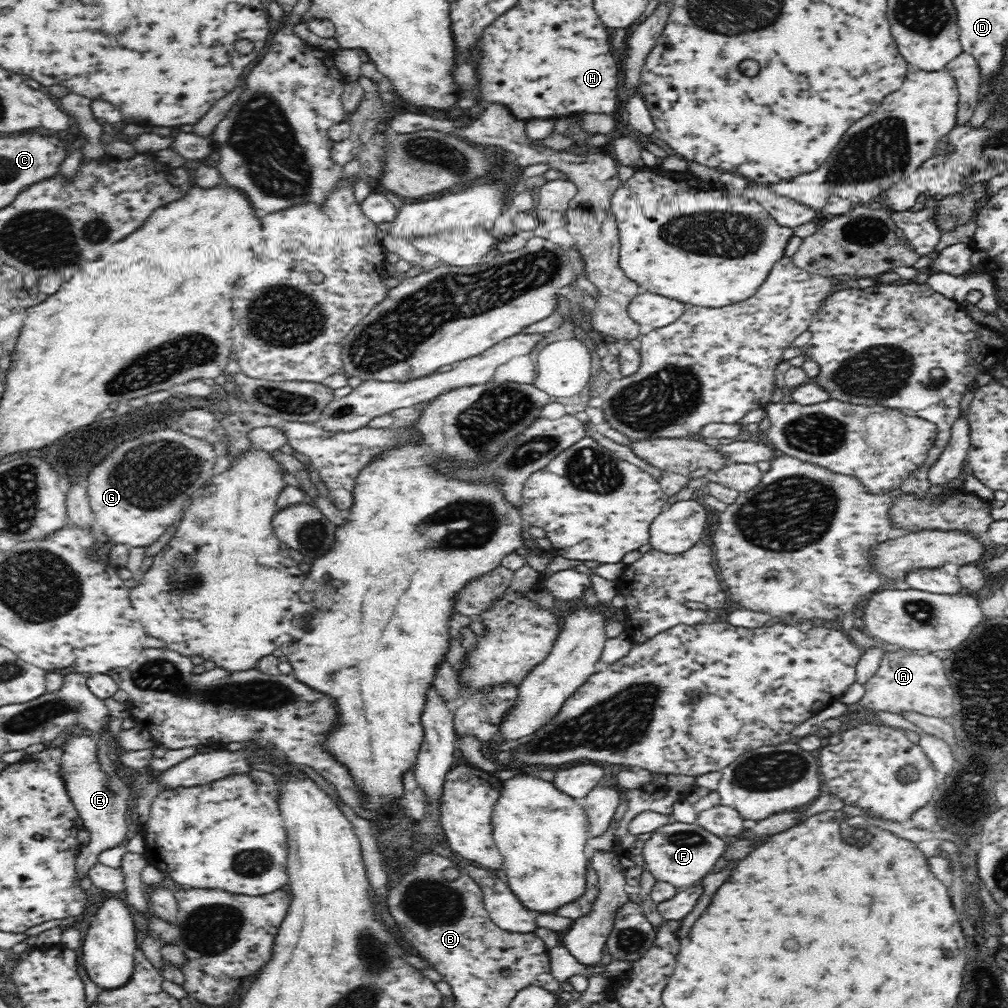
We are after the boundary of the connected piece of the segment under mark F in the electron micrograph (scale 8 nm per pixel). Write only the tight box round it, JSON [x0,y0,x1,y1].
[641,820,726,890]

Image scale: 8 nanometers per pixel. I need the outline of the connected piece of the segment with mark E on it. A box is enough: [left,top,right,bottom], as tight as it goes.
[62,730,130,887]

